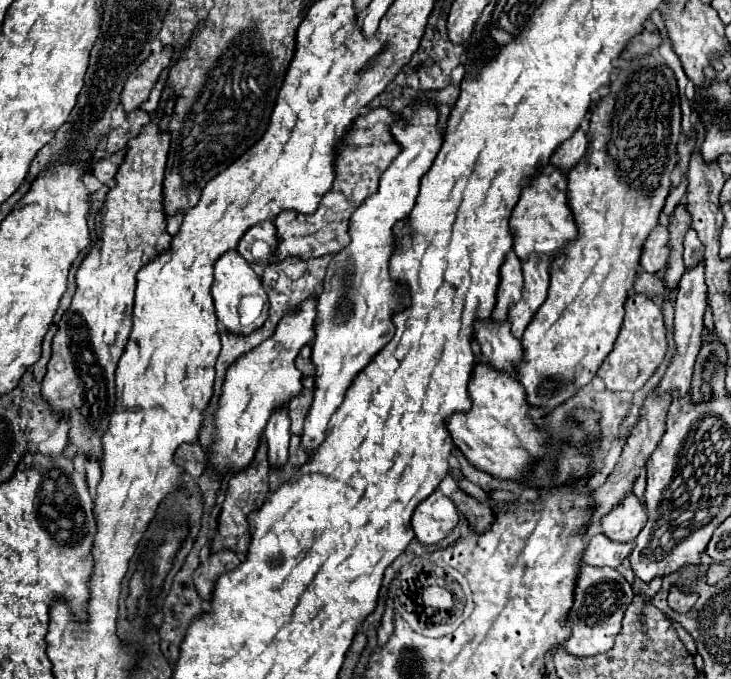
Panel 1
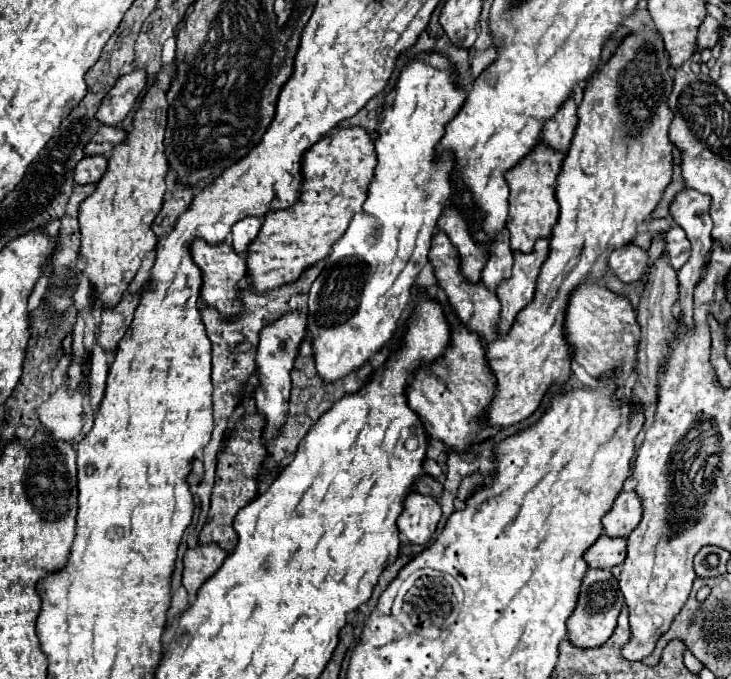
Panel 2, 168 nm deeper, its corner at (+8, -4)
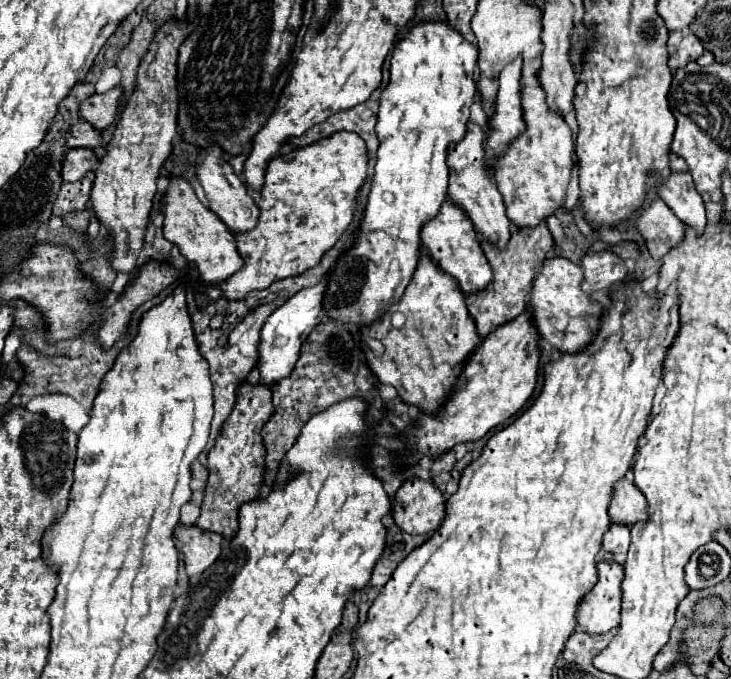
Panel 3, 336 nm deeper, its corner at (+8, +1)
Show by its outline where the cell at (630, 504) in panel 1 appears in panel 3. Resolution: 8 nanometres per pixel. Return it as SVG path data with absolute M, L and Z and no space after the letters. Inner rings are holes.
M620 479L614 485L614 495L608 513L614 523L622 523L622 525L634 525L638 521L644 521L648 515L646 497L638 491L638 487L632 481Z

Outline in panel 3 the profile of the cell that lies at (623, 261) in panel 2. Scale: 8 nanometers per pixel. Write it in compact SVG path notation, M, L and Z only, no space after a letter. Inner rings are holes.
M610 249L598 251L594 255L586 255L582 259L582 269L584 269L582 289L590 293L598 289L610 289L628 275L624 259Z

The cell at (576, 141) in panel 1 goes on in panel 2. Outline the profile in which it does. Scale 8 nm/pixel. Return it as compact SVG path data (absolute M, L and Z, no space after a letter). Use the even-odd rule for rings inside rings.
M574 92L570 94L570 100L566 100L562 104L562 108L546 120L544 124L544 132L542 132L542 140L546 144L550 144L554 150L566 152L570 148L576 124L578 124L578 116L576 116L576 102L574 102Z

